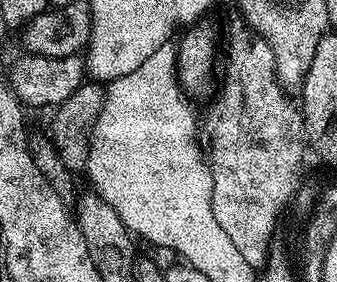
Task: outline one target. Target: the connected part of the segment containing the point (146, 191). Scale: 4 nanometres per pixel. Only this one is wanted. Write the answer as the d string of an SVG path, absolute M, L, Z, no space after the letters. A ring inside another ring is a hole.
M169 43L158 47L158 51L154 51L154 55L150 55L150 59L146 59L146 63L142 63L142 67L138 67L138 71L130 71L130 75L122 75L118 80L107 86L104 94L104 106L96 117L96 122L92 124L86 170L86 176L92 180L91 188L98 195L102 195L102 199L106 199L106 203L110 203L110 207L114 207L114 211L118 211L122 223L126 223L128 232L137 238L145 237L149 246L154 246L157 241L228 241L230 237L230 235L226 234L226 231L222 231L222 227L218 227L218 219L214 219L214 211L212 210L212 169L208 166L206 153L201 142L200 145L196 142L198 117L196 121L196 109L188 102L187 96L189 97L189 94L176 72L176 45Z

